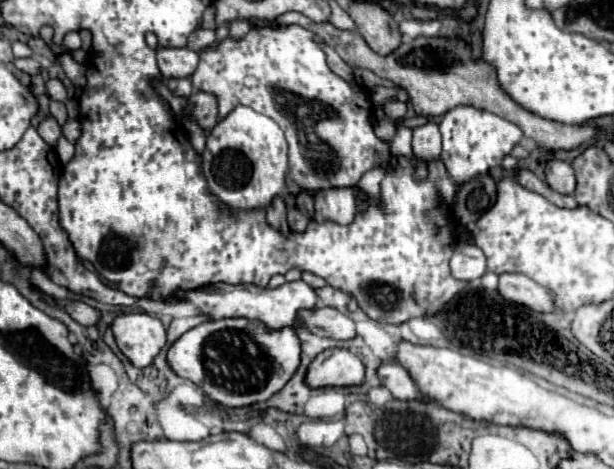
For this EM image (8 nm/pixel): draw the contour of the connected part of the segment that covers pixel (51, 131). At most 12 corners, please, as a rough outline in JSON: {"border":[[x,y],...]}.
{"border":[[55,118],[39,124],[41,136],[51,148],[57,146],[61,126]]}

